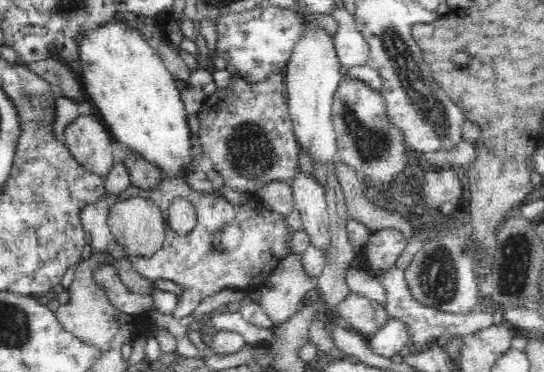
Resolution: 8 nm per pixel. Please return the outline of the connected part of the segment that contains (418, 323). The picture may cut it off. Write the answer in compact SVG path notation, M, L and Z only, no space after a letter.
M396 267L385 271L380 276L376 277L376 280L385 291L388 316L400 320L400 322L404 322L404 324L408 326L410 338L412 338L412 343L414 343L415 346L422 347L430 340L440 337L447 337L450 340L458 336L458 338L464 339L494 324L493 314L482 310L467 313L467 315L462 315L462 313L444 313L438 311L438 309L433 309L428 305L423 305L415 301L410 289L406 286L404 272Z

